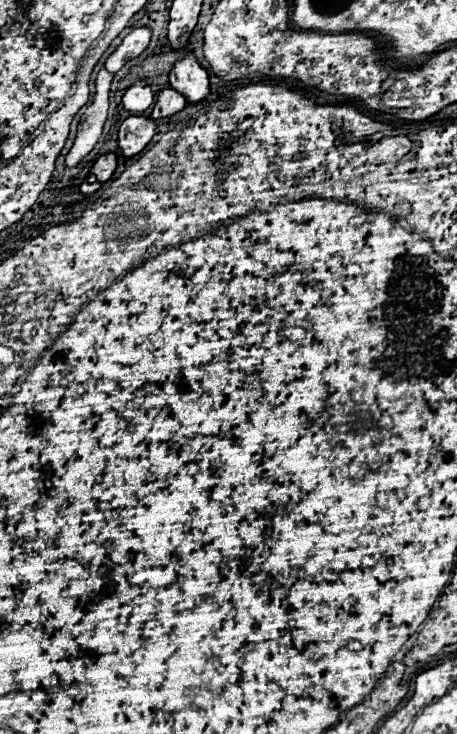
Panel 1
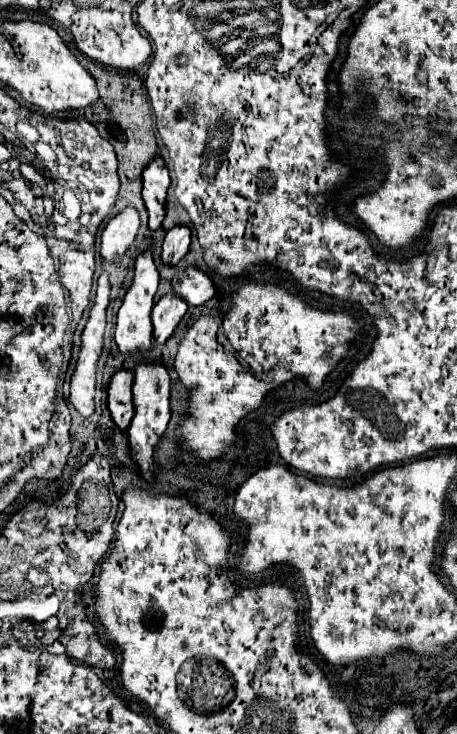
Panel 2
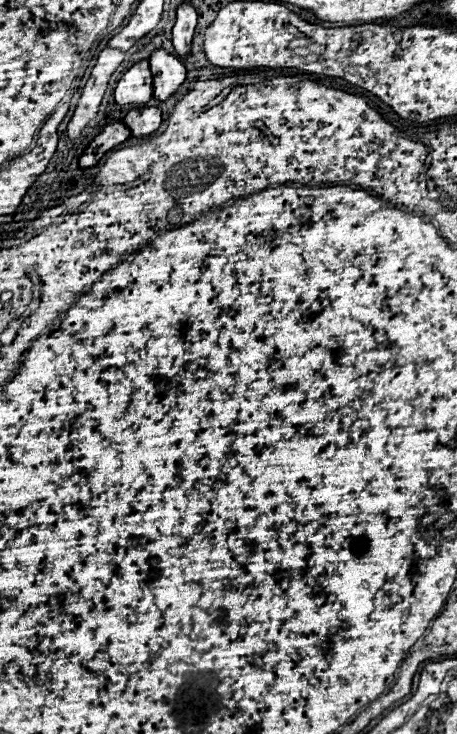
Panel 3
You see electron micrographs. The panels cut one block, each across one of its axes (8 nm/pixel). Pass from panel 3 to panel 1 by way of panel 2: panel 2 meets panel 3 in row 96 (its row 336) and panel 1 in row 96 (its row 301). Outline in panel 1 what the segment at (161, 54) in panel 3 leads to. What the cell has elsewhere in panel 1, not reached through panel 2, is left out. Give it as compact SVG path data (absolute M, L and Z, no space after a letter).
M164 88L160 90L158 94L158 100L156 100L156 106L150 114L152 120L160 120L160 118L170 118L174 114L178 114L180 110L184 110L186 106L186 98L178 92L174 92L172 88Z

